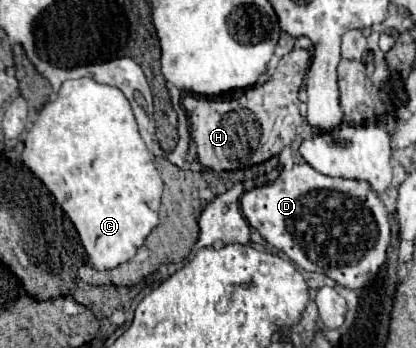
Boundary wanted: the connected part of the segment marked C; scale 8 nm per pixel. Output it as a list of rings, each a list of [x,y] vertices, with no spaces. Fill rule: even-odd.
[[[92,78],[66,80],[56,100],[46,102],[26,134],[22,162],[44,182],[54,194],[56,202],[74,222],[80,240],[86,248],[92,268],[110,270],[128,262],[136,250],[144,244],[152,228],[160,223],[160,196],[164,190],[164,178],[156,170],[154,161],[161,156],[150,152],[144,138],[140,138],[128,98],[116,86],[98,84]]]

